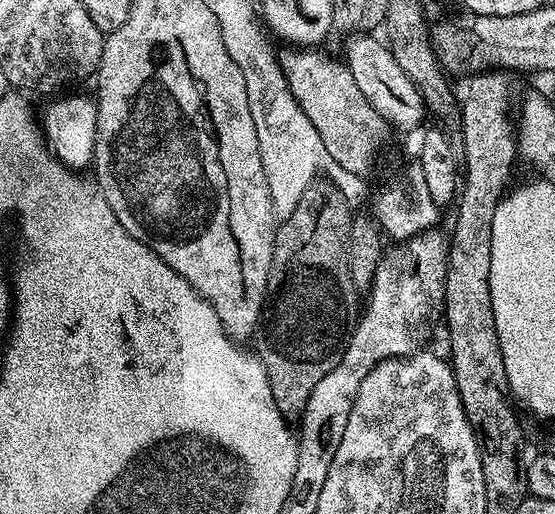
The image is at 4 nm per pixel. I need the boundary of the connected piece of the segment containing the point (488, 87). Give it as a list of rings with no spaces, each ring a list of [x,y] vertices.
[[[485,71],[469,76],[460,101],[465,163],[462,166],[462,192],[458,197],[460,206],[456,209],[456,226],[448,241],[442,310],[450,341],[448,359],[455,385],[464,411],[470,413],[476,409],[478,383],[494,387],[494,379],[505,379],[505,364],[502,363],[501,343],[490,299],[490,235],[494,211],[509,188],[508,176],[512,173],[512,164],[518,161],[514,105],[512,109],[516,81],[512,77],[515,76],[508,71]]]

